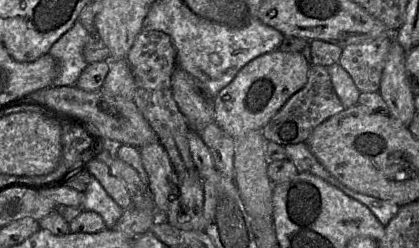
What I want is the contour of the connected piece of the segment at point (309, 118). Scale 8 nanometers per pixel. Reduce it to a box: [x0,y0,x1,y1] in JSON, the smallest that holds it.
[262,64,345,146]

